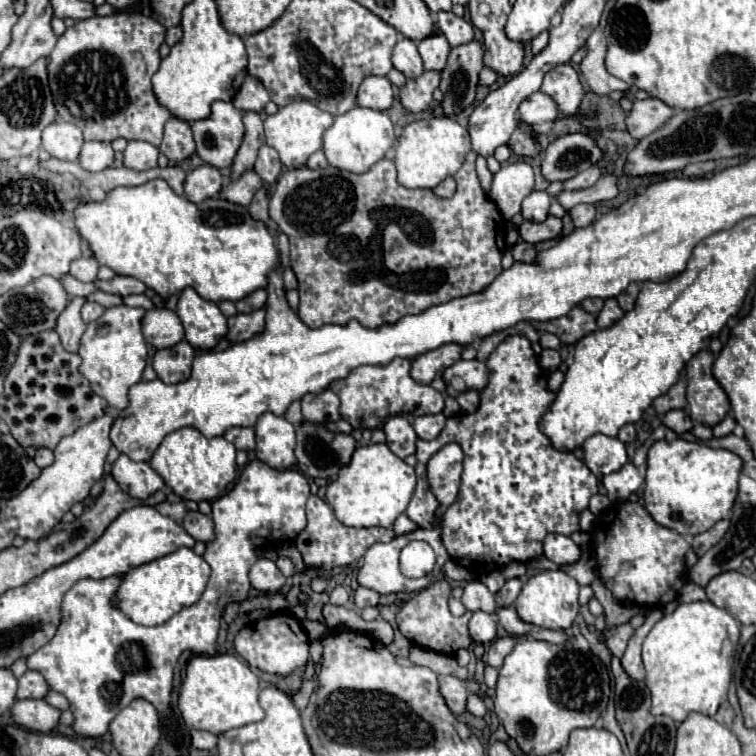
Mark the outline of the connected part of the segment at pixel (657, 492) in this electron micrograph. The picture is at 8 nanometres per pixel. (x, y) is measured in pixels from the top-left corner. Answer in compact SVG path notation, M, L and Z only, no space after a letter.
M683 438L673 442L659 440L649 448L647 456L645 508L657 524L675 530L681 536L701 534L715 522L729 518L737 498L741 466L741 458L729 450L715 450Z

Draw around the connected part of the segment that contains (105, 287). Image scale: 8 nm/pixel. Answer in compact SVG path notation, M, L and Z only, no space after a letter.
M115 276L113 280L95 280L95 286L103 292L109 294L119 294L119 296L129 296L129 294L143 294L145 284L137 278L131 276Z

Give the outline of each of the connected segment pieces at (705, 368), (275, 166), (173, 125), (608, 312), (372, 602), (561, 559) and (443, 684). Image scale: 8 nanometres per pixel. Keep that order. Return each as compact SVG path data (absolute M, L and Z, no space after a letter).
M701 350L695 354L687 366L687 412L693 422L715 426L729 412L729 398L713 378L713 354L709 350Z
M261 146L253 170L259 174L259 178L265 184L273 184L279 178L281 170L283 170L283 164L281 164L277 152L271 146Z
M171 118L165 124L165 136L159 146L159 152L165 154L173 162L181 162L195 152L195 142L190 124Z
M607 298L603 310L601 310L599 316L597 316L597 324L599 324L599 328L607 328L607 326L611 326L613 322L617 322L623 314L625 314L625 312L619 308L617 300L615 300L615 298Z
M359 586L359 588L355 590L353 600L355 600L355 608L357 608L357 610L363 610L363 608L367 608L367 606L377 606L377 604L379 604L379 594L377 594L375 590L369 590L369 588Z
M547 534L543 540L543 552L555 564L573 564L581 556L579 546L563 534Z
M443 676L439 680L439 694L443 696L445 704L453 714L461 714L467 704L467 688L463 680L457 680L453 676Z

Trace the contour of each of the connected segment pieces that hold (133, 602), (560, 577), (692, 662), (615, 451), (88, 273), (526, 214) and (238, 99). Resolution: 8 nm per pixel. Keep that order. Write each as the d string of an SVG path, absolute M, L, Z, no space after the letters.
M179 548L163 558L157 558L153 562L141 564L133 570L129 570L117 592L115 592L115 602L117 608L133 622L137 624L145 624L145 622L167 622L173 614L177 614L179 610L195 604L209 580L211 568L209 564L197 556L191 548Z
M545 570L535 576L531 576L525 584L521 594L515 600L515 610L523 622L551 628L551 630L567 630L573 626L577 614L579 614L579 584L575 578L571 578L563 570Z
M697 600L689 604L679 604L675 612L663 616L647 634L643 642L643 664L645 664L645 684L651 690L651 714L665 714L675 722L683 722L689 712L699 712L715 716L717 704L727 698L727 690L733 676L735 648L739 642L741 624L727 612L713 606L707 600Z
M605 434L589 436L581 448L587 468L597 476L611 474L627 462L627 452L623 442Z
M77 258L77 262L73 262L69 274L81 282L93 282L97 278L97 268L99 268L99 264L95 258Z
M531 192L521 204L521 214L525 220L543 222L549 216L549 204L551 196L547 192Z
M247 74L243 86L239 88L239 92L235 94L233 98L233 104L247 112L247 110L253 110L253 112L259 112L263 110L263 106L269 102L269 92L265 90L265 86L261 84L259 78L253 78Z

